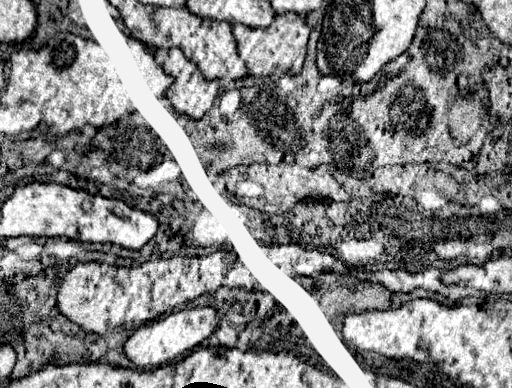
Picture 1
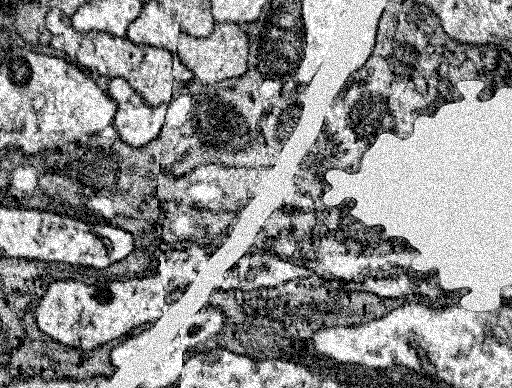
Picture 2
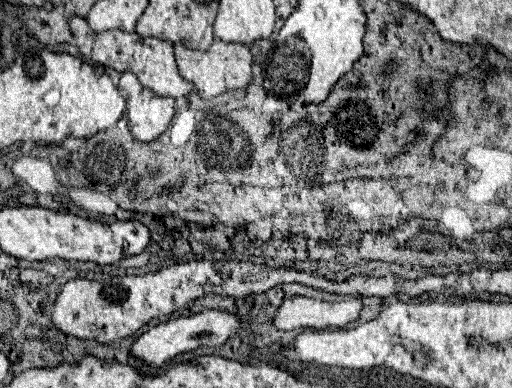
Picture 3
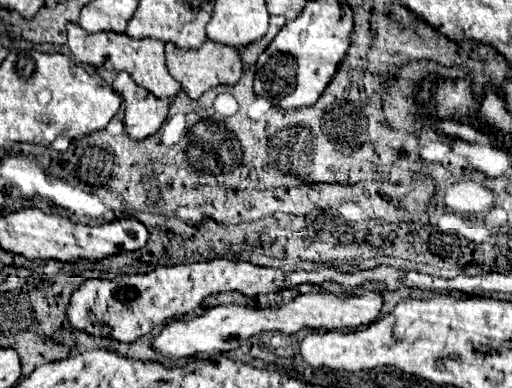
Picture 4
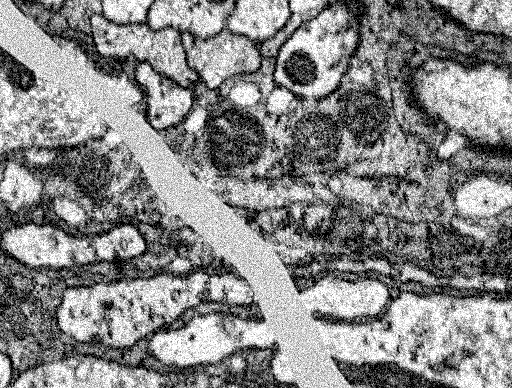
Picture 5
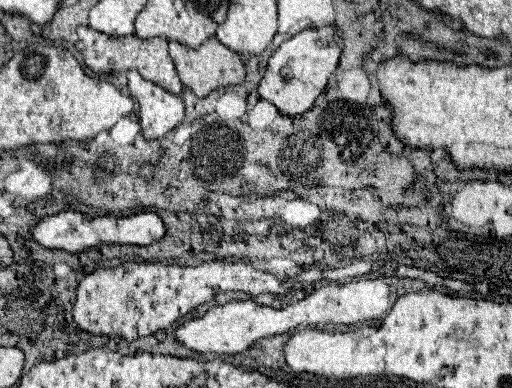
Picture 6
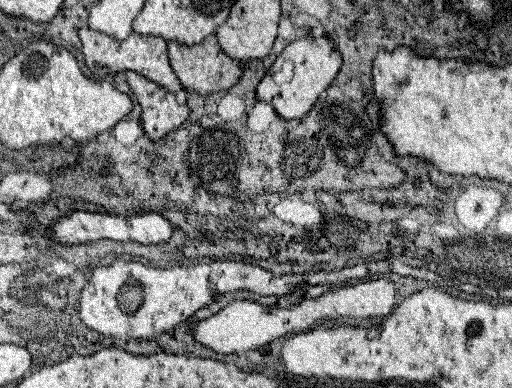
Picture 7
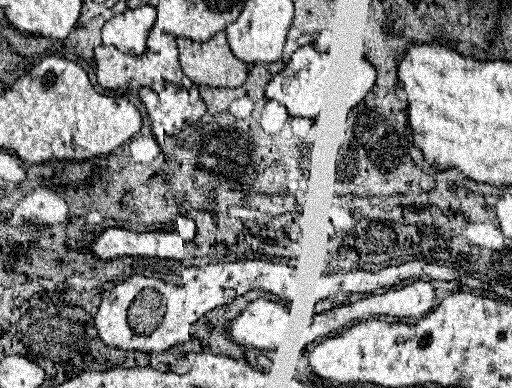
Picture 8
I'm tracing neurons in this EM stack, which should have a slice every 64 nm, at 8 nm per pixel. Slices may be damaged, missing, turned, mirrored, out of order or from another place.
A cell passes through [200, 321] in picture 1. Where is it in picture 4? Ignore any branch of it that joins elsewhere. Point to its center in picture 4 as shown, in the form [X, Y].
[223, 329]

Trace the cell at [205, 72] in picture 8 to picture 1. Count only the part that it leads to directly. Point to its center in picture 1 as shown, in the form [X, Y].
[281, 48]

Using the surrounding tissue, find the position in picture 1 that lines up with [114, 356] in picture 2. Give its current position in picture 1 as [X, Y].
[139, 339]

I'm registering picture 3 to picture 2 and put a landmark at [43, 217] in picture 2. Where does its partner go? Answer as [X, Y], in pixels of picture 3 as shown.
[54, 213]

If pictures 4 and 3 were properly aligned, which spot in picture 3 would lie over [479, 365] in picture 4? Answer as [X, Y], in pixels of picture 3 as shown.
[471, 365]

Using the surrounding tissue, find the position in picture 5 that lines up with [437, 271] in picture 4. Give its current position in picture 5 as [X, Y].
[431, 269]

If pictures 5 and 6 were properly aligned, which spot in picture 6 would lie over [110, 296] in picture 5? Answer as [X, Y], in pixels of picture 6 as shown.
[123, 286]

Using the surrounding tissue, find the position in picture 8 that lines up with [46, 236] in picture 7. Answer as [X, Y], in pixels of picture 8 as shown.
[68, 254]

